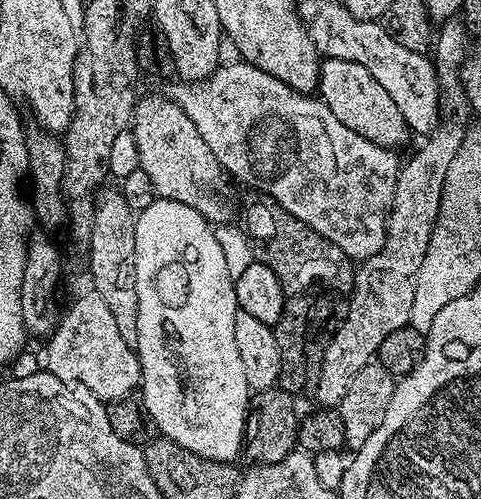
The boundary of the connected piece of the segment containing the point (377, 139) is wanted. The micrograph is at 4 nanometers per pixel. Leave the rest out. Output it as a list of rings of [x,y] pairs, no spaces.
[[[324,58],[320,64],[317,89],[320,101],[328,107],[331,115],[335,115],[343,127],[351,127],[355,135],[363,135],[371,139],[371,143],[379,143],[391,150],[396,150],[397,145],[411,137],[409,124],[403,119],[399,107],[395,107],[391,95],[383,91],[375,75],[360,63],[351,63],[351,59]]]

